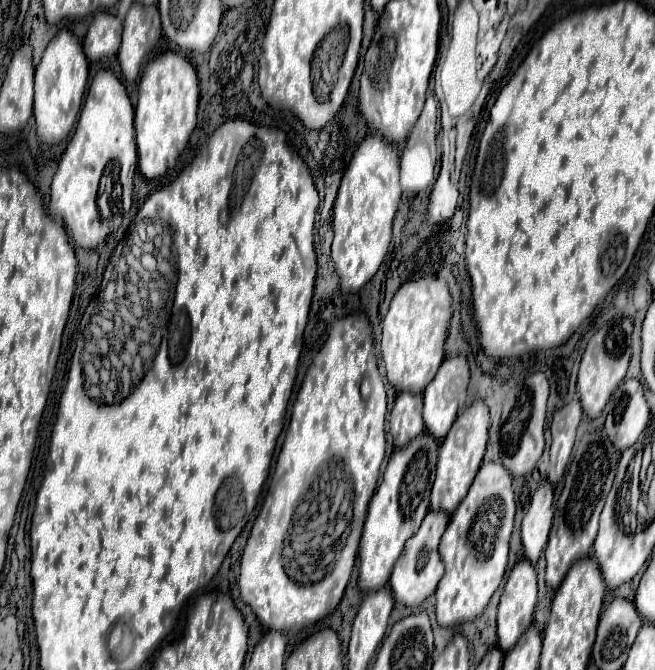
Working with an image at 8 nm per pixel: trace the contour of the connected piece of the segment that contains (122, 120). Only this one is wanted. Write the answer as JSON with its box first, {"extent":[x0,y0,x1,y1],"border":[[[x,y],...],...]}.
{"extent":[49,70,137,250],"border":[[[99,70],[85,96],[75,134],[67,150],[63,152],[59,168],[51,182],[49,214],[53,220],[59,218],[65,224],[65,230],[75,246],[95,250],[113,234],[111,224],[101,220],[97,208],[99,180],[111,162],[119,162],[123,168],[123,182],[133,182],[131,174],[133,166],[137,164],[133,116],[133,104],[125,92],[125,86],[117,80],[111,70]]]}

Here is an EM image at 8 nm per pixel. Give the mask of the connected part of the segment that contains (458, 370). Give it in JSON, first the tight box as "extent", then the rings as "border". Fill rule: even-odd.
{"extent":[423,356,469,440],"border":[[[465,356],[445,358],[437,376],[423,392],[425,428],[437,440],[443,440],[457,418],[459,398],[465,394],[469,382],[469,366]]]}

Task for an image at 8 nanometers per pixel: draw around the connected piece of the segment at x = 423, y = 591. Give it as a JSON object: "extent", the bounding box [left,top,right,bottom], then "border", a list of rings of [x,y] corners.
{"extent":[391,512,449,606],"border":[[[429,512],[421,524],[421,528],[417,530],[417,534],[413,538],[409,538],[409,542],[405,544],[405,550],[401,554],[401,558],[397,560],[397,566],[393,568],[393,574],[391,574],[391,590],[393,590],[393,596],[395,596],[395,602],[403,604],[403,606],[419,606],[423,604],[437,588],[439,580],[443,578],[443,562],[439,558],[439,552],[437,552],[437,546],[439,546],[439,540],[445,532],[449,524],[449,518],[445,512]]]}

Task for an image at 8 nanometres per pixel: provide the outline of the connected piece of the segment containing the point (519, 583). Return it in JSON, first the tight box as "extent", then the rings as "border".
{"extent":[497,560,537,654],"border":[[[519,560],[501,594],[497,613],[497,646],[507,654],[531,626],[537,604],[537,572],[529,560]]]}

